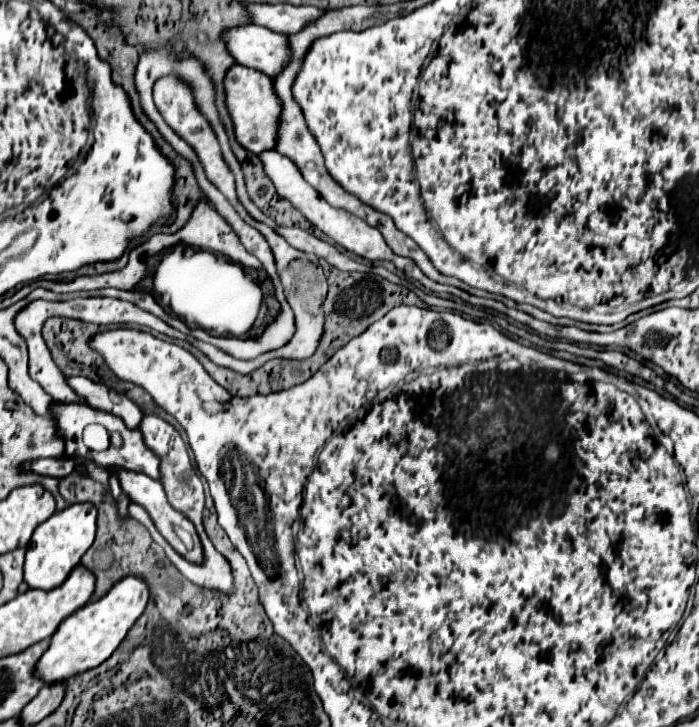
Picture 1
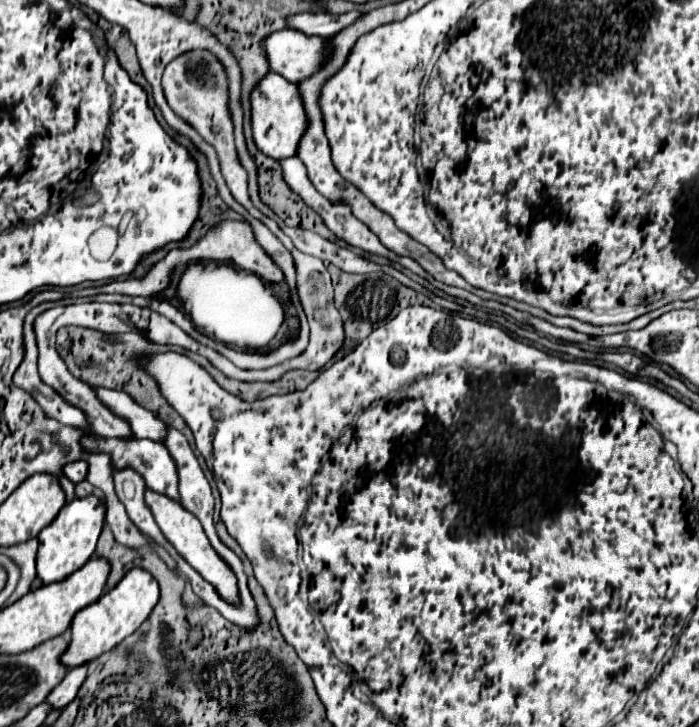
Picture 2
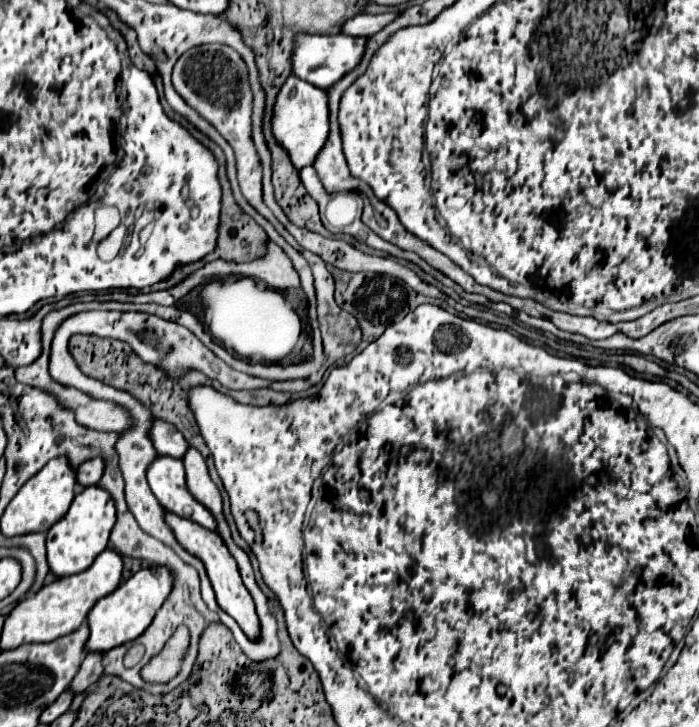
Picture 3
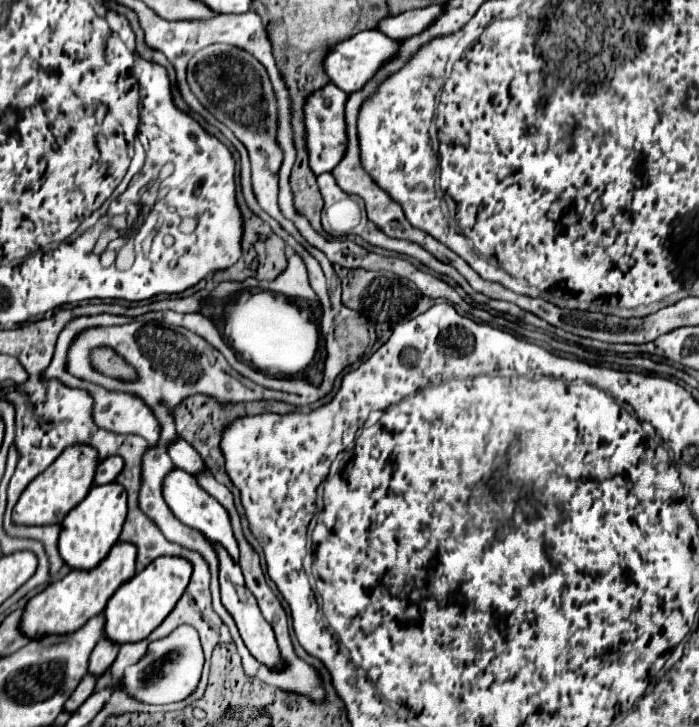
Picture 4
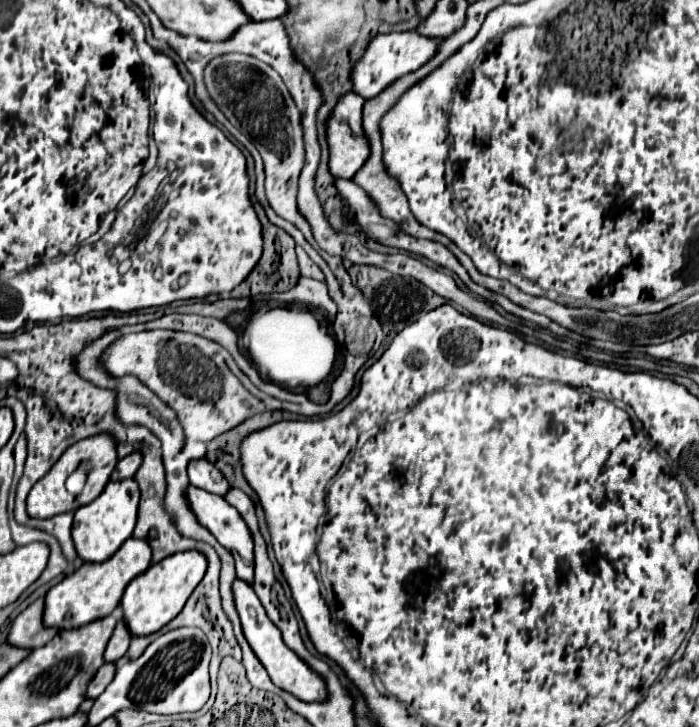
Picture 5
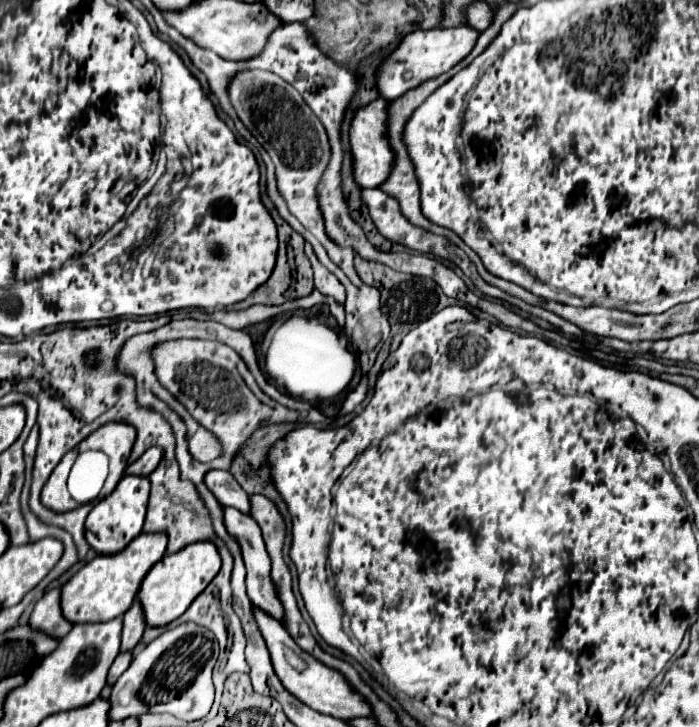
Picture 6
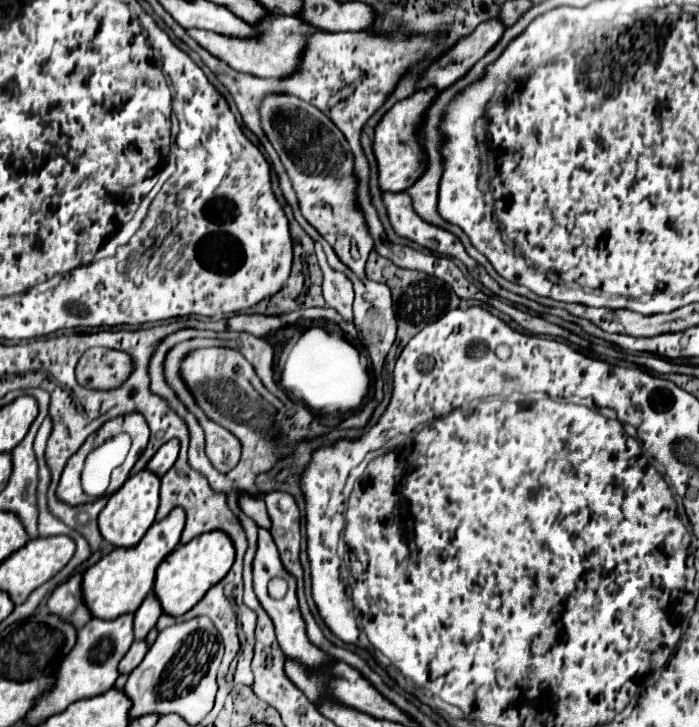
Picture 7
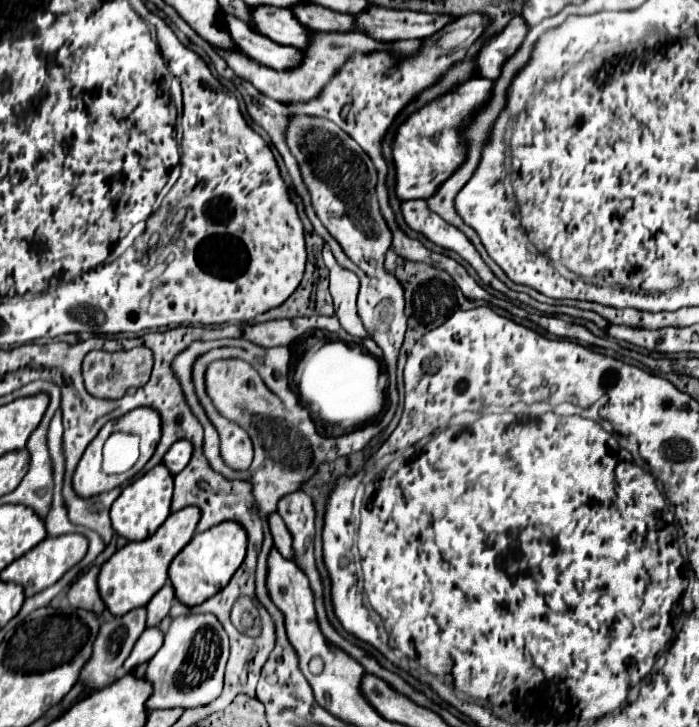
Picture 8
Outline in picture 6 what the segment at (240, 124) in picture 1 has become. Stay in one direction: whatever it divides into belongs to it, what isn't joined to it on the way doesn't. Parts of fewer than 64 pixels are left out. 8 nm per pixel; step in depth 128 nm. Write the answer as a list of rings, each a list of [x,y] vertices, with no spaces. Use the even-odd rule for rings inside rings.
[[[378,98],[374,102],[370,102],[366,108],[360,108],[354,114],[352,126],[350,126],[350,142],[352,142],[352,152],[354,152],[354,174],[356,174],[356,182],[362,188],[378,188],[382,184],[384,178],[388,178],[388,172],[392,172],[392,146],[388,144],[388,136],[384,136],[384,132],[388,132],[388,106],[390,100]]]

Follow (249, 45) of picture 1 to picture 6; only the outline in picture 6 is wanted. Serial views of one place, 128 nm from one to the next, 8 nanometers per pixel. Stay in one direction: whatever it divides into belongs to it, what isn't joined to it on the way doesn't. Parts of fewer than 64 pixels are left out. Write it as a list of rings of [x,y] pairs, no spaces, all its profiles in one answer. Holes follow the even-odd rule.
[[[460,26],[460,28],[434,28],[434,30],[416,30],[408,34],[402,44],[396,48],[396,52],[390,54],[390,58],[380,66],[378,70],[378,90],[382,98],[396,100],[404,96],[408,90],[420,86],[426,80],[432,80],[450,68],[454,68],[460,60],[464,60],[470,50],[474,48],[476,40],[480,38],[480,32],[472,26]]]

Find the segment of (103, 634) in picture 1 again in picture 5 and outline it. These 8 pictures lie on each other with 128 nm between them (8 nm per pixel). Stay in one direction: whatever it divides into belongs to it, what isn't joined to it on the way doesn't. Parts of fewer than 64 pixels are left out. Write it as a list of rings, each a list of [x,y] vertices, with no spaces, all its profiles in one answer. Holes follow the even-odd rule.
[[[186,550],[186,552],[172,554],[152,564],[146,572],[136,576],[136,580],[128,584],[124,598],[122,598],[124,620],[128,624],[128,630],[134,636],[146,636],[146,634],[158,632],[162,626],[174,620],[182,612],[188,596],[194,592],[194,588],[204,578],[206,568],[208,568],[208,560],[202,552]]]

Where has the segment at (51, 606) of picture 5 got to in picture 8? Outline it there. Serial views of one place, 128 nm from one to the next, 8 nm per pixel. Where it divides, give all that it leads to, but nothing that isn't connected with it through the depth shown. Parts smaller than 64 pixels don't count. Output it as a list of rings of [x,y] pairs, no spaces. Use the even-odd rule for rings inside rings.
[[[196,506],[182,508],[182,510],[174,512],[172,516],[168,516],[168,520],[148,540],[128,542],[124,548],[114,552],[114,556],[102,566],[100,576],[98,576],[100,596],[104,598],[106,608],[114,616],[122,616],[134,608],[146,606],[150,602],[150,598],[168,582],[170,562],[192,540],[196,526],[200,522],[200,516],[202,516],[202,512]]]

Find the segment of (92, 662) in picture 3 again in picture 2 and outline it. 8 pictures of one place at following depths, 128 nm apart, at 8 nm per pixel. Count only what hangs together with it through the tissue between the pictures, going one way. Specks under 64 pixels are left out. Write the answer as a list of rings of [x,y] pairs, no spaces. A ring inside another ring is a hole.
[[[84,664],[84,666],[80,666],[80,668],[72,668],[72,670],[66,674],[64,682],[60,682],[60,684],[54,688],[52,696],[46,698],[46,702],[50,702],[52,708],[64,708],[64,706],[68,706],[68,704],[76,698],[76,694],[78,694],[78,690],[80,690],[80,686],[84,684],[86,676],[88,676],[88,664]]]

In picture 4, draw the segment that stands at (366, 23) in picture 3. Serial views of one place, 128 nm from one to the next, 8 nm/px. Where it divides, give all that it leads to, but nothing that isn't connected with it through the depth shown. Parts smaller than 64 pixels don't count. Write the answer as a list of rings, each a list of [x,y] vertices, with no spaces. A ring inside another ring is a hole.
[[[430,4],[426,8],[420,10],[410,10],[392,18],[386,18],[380,22],[378,30],[384,32],[386,36],[392,38],[412,38],[416,34],[422,34],[422,30],[432,24],[432,20],[436,20],[436,16],[440,14],[440,4]]]

